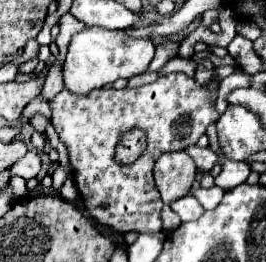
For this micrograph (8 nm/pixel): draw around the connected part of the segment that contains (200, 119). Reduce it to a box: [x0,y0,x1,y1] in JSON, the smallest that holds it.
[51,73,219,233]

